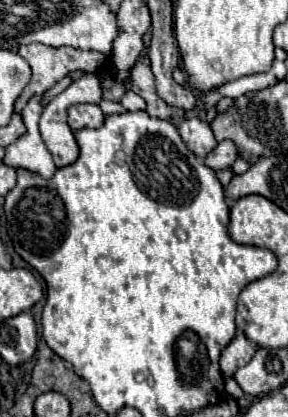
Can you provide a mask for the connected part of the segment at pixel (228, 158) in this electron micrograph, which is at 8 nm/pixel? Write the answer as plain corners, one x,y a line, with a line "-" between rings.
225,139
207,155
205,163
207,163
207,167
217,171
217,169
231,167
235,159
237,159
237,147
235,147
235,143
231,139

